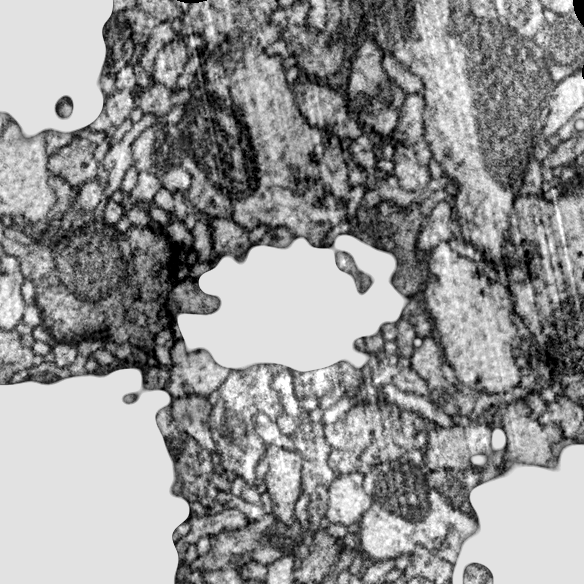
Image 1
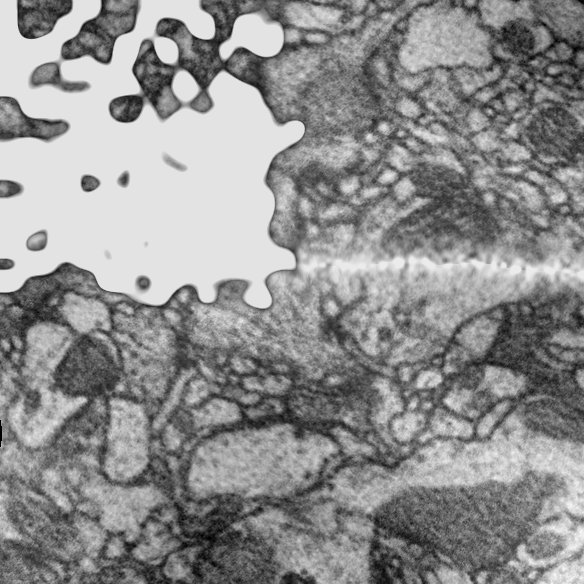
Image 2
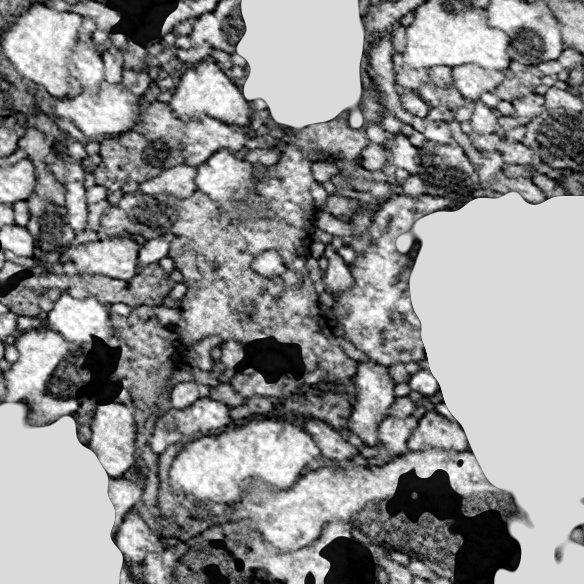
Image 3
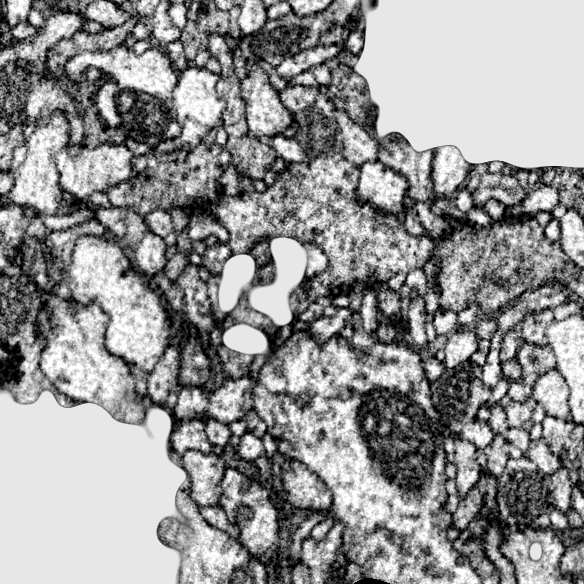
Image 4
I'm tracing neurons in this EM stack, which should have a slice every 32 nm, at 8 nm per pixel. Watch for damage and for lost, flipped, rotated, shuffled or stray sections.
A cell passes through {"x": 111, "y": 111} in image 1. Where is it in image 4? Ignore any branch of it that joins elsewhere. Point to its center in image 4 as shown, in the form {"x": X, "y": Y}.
{"x": 496, "y": 424}

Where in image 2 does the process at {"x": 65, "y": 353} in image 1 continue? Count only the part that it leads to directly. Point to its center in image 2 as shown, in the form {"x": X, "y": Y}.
{"x": 238, "y": 63}

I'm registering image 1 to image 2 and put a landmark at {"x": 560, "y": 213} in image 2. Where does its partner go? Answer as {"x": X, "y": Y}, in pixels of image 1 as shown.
{"x": 182, "y": 29}

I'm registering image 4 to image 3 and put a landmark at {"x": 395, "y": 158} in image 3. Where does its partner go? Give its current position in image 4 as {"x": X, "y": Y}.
{"x": 452, "y": 346}

